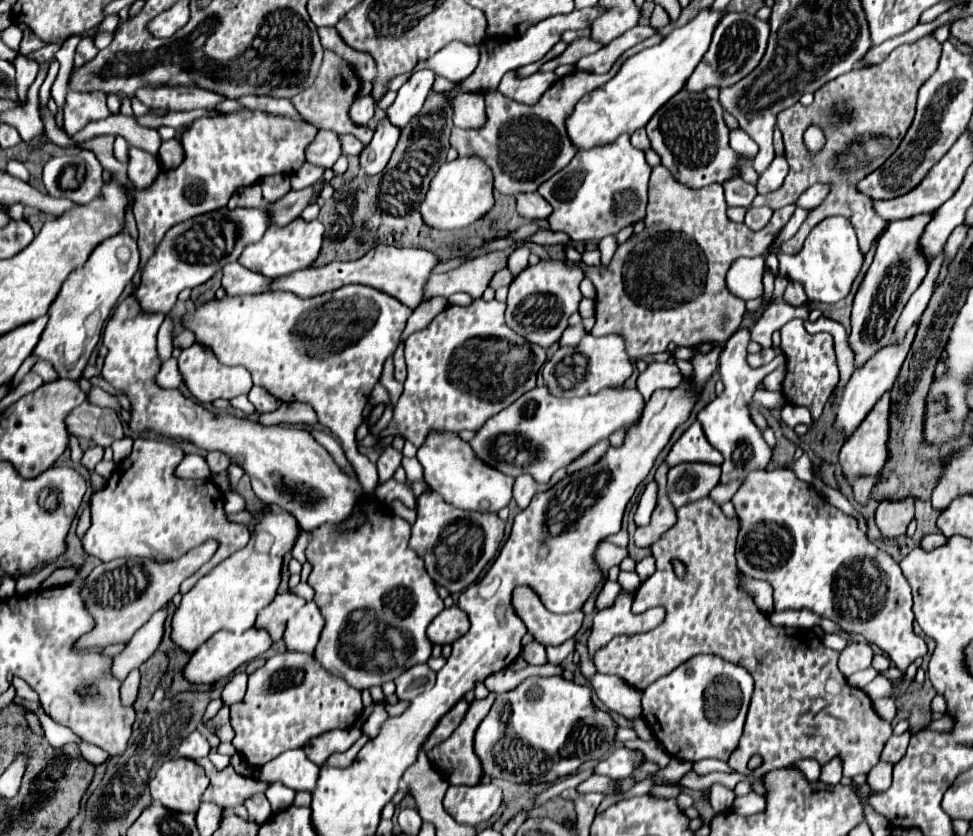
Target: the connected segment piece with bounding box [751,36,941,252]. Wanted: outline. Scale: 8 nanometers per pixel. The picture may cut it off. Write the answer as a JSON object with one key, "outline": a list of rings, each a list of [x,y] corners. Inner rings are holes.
{"outline":[[[925,36],[913,44],[903,44],[903,46],[895,48],[887,56],[887,60],[883,60],[881,64],[867,66],[861,70],[851,70],[849,74],[843,74],[843,76],[827,82],[825,86],[821,86],[815,92],[815,100],[811,106],[795,104],[795,106],[783,110],[777,118],[777,128],[783,134],[785,158],[789,162],[789,174],[787,174],[787,178],[779,190],[769,192],[769,194],[757,194],[755,200],[751,202],[751,206],[763,206],[765,204],[765,206],[775,210],[779,206],[787,206],[787,204],[795,202],[799,198],[799,194],[803,194],[803,190],[807,190],[811,184],[831,182],[835,188],[831,190],[827,200],[833,200],[833,202],[831,202],[831,206],[827,202],[827,208],[823,206],[823,214],[827,214],[827,216],[837,216],[837,214],[851,216],[849,220],[857,230],[859,244],[861,244],[863,252],[867,252],[873,238],[885,230],[887,222],[875,214],[871,200],[867,196],[859,196],[859,192],[853,188],[853,184],[859,178],[863,178],[865,174],[869,174],[871,170],[879,168],[889,158],[887,154],[893,154],[895,148],[901,144],[901,140],[903,140],[905,132],[909,130],[913,116],[915,116],[917,92],[931,78],[931,74],[937,70],[939,54],[941,54],[939,42],[933,36]],[[809,124],[819,124],[827,136],[827,144],[825,144],[823,152],[815,158],[811,158],[807,154],[807,148],[803,144],[803,132]],[[865,134],[881,136],[885,134],[883,154],[879,154],[881,158],[877,158],[877,152],[881,152],[879,144],[869,144],[867,154],[861,152],[861,148],[859,148],[859,156],[853,154],[853,152],[857,152],[857,148],[851,148],[853,142],[859,142],[857,138]],[[863,154],[865,154],[863,160],[875,160],[873,164],[869,162],[869,170],[865,170],[865,166],[859,170],[839,170],[839,166],[841,168],[855,168],[851,160],[853,158],[861,160]],[[839,158],[841,158],[841,164],[839,164]],[[839,200],[843,202],[841,206],[839,206]]]}

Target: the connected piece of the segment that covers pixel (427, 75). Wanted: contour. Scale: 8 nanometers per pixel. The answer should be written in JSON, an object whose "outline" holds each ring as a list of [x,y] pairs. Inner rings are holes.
{"outline":[[[433,70],[415,72],[401,86],[395,102],[387,108],[387,120],[397,128],[405,128],[413,118],[417,118],[421,108],[423,108],[423,102],[427,98],[427,94],[431,92],[433,80],[435,80]]]}

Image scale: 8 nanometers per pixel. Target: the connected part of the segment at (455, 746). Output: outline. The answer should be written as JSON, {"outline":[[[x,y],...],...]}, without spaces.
{"outline":[[[489,692],[487,698],[483,700],[473,700],[467,714],[463,716],[463,722],[457,726],[455,734],[451,734],[451,738],[447,742],[441,742],[439,746],[431,748],[427,752],[429,756],[429,762],[431,766],[449,782],[449,784],[479,784],[479,778],[481,778],[481,764],[479,764],[479,758],[475,756],[473,752],[473,734],[477,730],[477,726],[481,724],[481,720],[487,716],[493,700],[495,700],[495,692]]]}

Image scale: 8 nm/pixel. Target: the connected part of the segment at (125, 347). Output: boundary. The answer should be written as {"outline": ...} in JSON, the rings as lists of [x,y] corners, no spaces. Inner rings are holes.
{"outline":[[[125,298],[109,316],[103,332],[103,344],[109,352],[101,374],[115,390],[129,398],[129,428],[133,432],[155,432],[165,438],[181,438],[197,448],[227,454],[231,464],[241,466],[249,474],[257,498],[265,504],[277,504],[289,510],[305,532],[315,530],[325,522],[343,522],[363,494],[363,488],[355,478],[349,478],[339,470],[331,454],[307,430],[265,426],[251,418],[215,414],[203,404],[183,396],[179,390],[155,386],[155,374],[161,366],[157,354],[157,330],[163,318],[163,314],[143,314],[143,310],[135,306],[135,298]]]}

